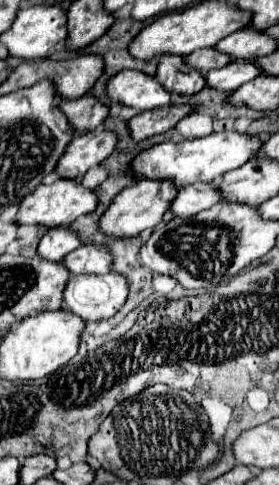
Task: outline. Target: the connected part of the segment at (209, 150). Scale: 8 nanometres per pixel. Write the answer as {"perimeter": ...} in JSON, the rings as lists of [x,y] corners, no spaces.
{"perimeter":[[[224,131],[224,133],[210,133],[208,137],[200,139],[188,139],[180,143],[160,143],[154,145],[150,151],[144,151],[134,161],[132,169],[134,175],[142,175],[148,179],[174,179],[178,187],[186,187],[198,181],[210,183],[218,177],[222,177],[226,171],[232,171],[236,167],[242,167],[242,163],[248,163],[250,159],[258,157],[258,149],[262,147],[262,139],[256,135],[246,135],[238,131]]]}

